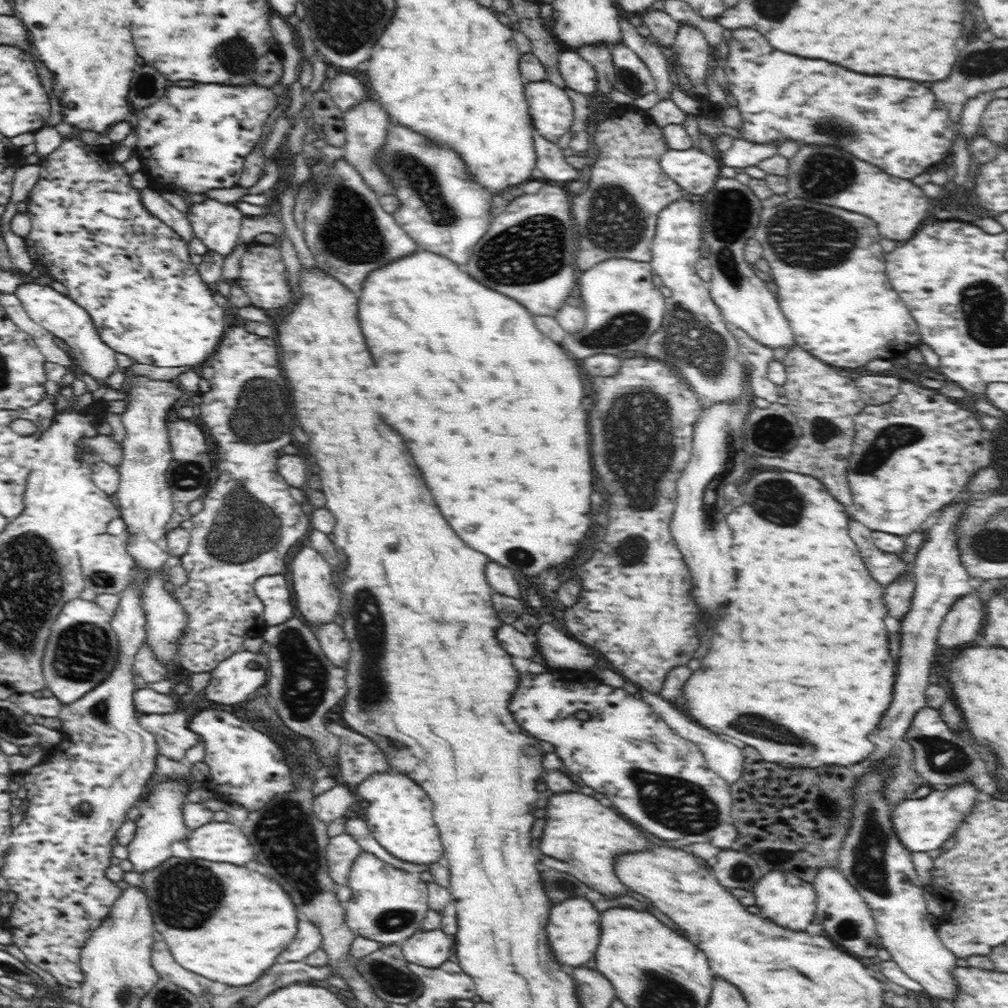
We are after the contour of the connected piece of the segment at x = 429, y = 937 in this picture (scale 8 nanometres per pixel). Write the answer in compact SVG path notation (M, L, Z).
M441 929L418 931L401 944L404 957L409 963L426 968L438 968L453 959L455 940Z

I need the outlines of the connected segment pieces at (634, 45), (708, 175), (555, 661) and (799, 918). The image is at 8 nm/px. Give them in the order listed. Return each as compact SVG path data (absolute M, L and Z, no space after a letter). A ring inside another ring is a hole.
M620 12L619 25L623 43L631 48L650 69L660 99L670 99L671 90L676 87L676 83L668 59L655 43L649 43L646 37L642 37L636 31L627 14Z
M694 147L686 150L669 148L660 158L660 166L684 192L699 196L714 186L721 169L716 158Z
M542 624L536 642L550 666L560 666L570 670L588 670L596 666L596 656L592 656L584 644L560 632L554 624Z
M782 870L766 871L752 887L760 917L768 918L774 923L794 931L804 931L816 914L817 896L813 885L798 878L792 872Z

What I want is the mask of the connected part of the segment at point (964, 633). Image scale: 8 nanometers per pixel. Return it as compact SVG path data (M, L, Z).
M968 593L950 607L939 628L936 644L942 648L956 648L970 644L985 622L984 608L978 596Z

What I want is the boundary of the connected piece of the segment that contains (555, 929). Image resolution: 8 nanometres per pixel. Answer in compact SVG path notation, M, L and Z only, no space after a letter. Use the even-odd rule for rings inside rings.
M584 897L567 898L551 905L546 933L560 964L582 966L596 954L601 936L600 914L601 912L594 908L592 902Z

